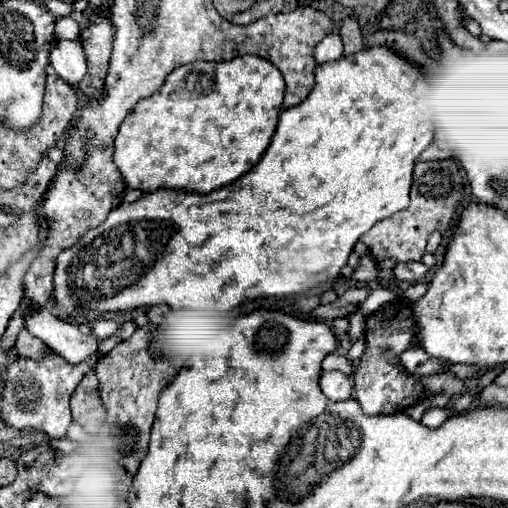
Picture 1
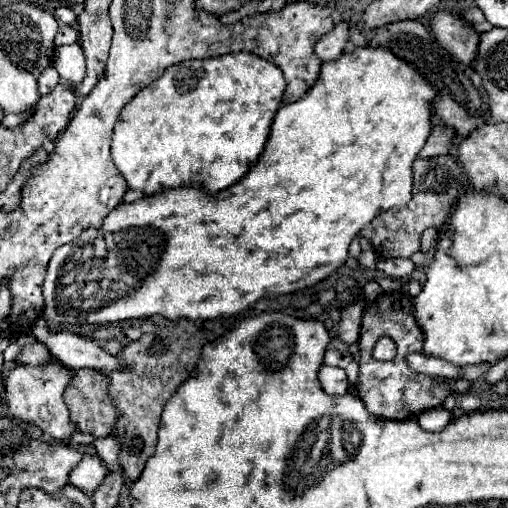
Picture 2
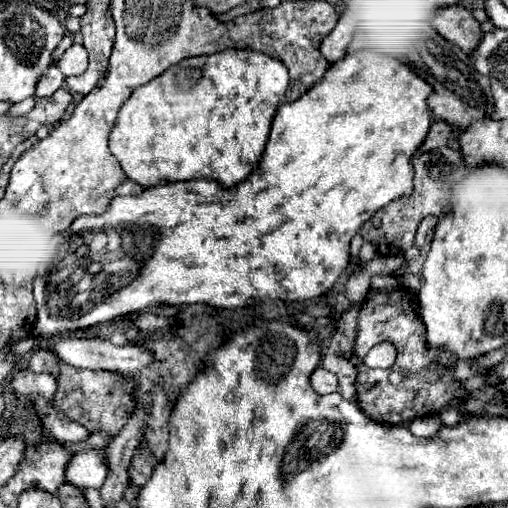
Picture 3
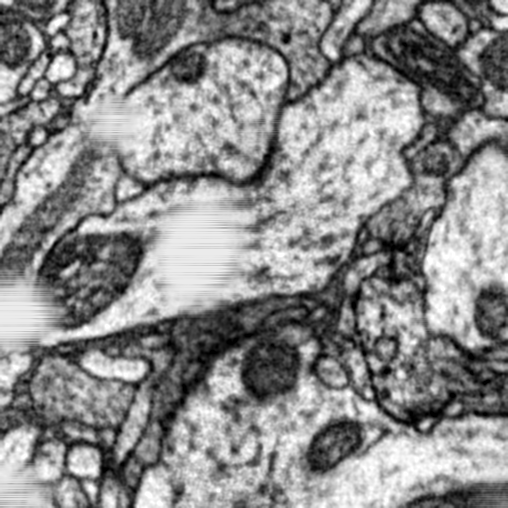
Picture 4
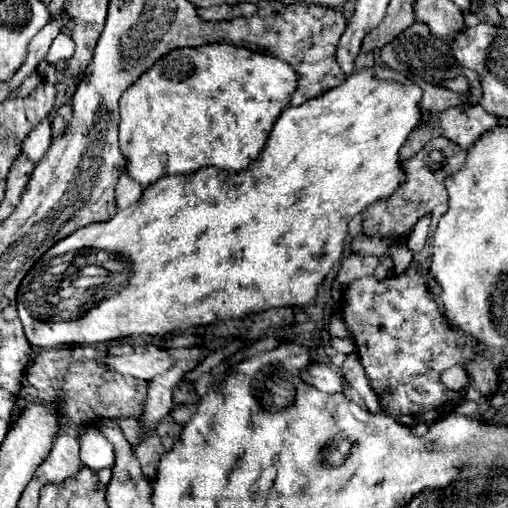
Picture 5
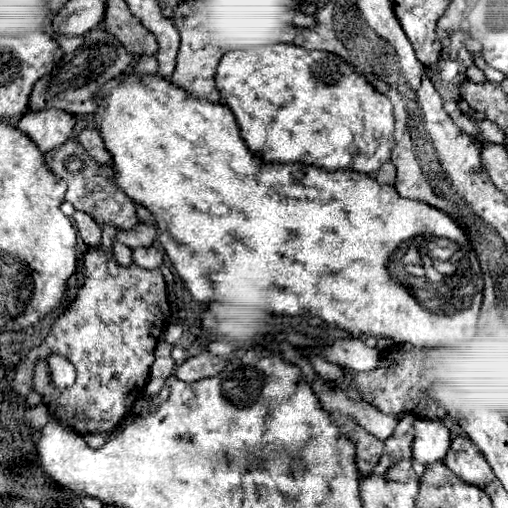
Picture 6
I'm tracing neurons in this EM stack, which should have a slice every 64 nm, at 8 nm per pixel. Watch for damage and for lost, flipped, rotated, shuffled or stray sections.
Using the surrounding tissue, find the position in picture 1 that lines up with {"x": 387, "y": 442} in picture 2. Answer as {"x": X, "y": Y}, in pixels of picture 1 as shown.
{"x": 384, "y": 439}

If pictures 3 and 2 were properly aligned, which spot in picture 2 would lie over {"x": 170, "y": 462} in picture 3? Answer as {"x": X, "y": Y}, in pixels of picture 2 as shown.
{"x": 160, "y": 456}

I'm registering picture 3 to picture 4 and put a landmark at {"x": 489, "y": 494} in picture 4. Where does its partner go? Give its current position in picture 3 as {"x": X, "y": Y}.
{"x": 488, "y": 504}

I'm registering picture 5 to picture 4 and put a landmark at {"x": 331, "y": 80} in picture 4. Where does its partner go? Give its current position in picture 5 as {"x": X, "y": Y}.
{"x": 340, "y": 87}

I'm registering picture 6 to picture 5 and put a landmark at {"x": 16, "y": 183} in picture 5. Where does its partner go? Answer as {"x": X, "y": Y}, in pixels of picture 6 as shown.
{"x": 497, "y": 162}

